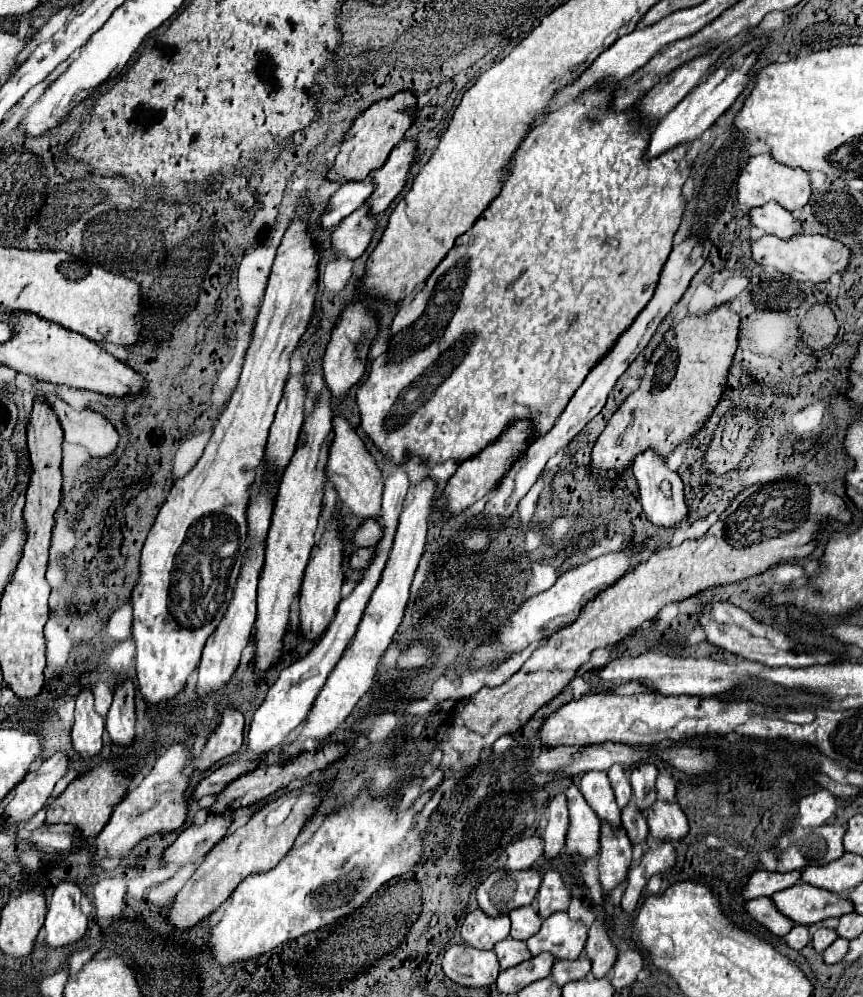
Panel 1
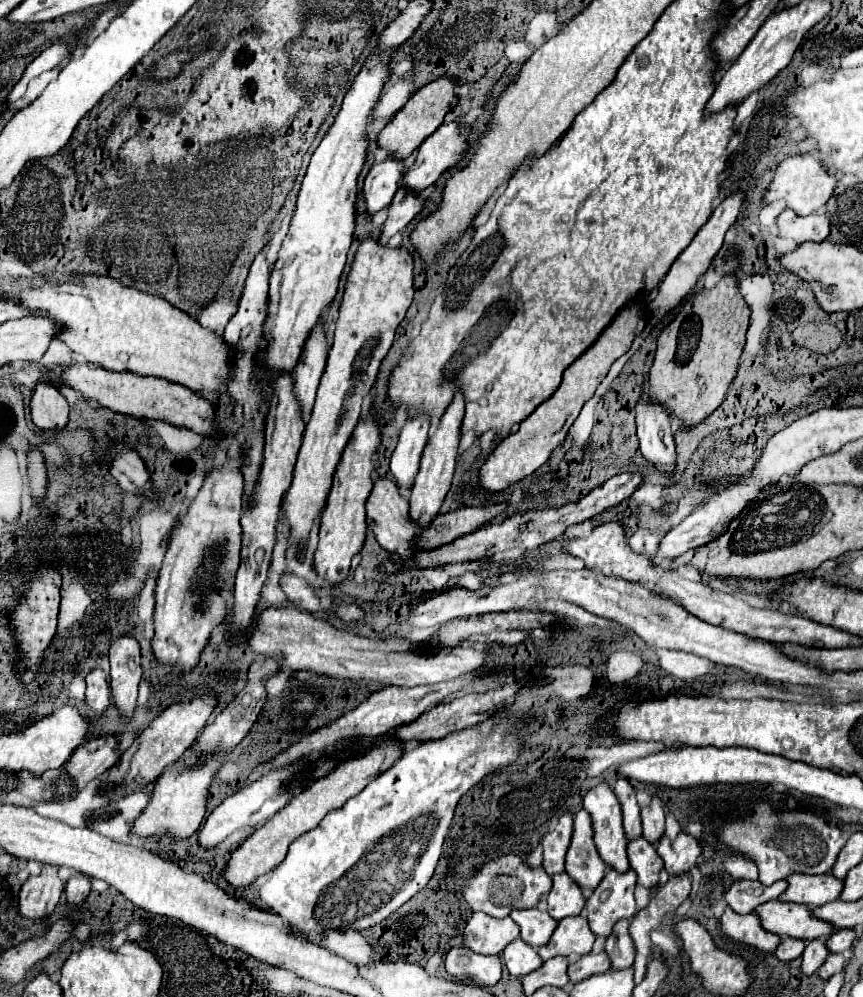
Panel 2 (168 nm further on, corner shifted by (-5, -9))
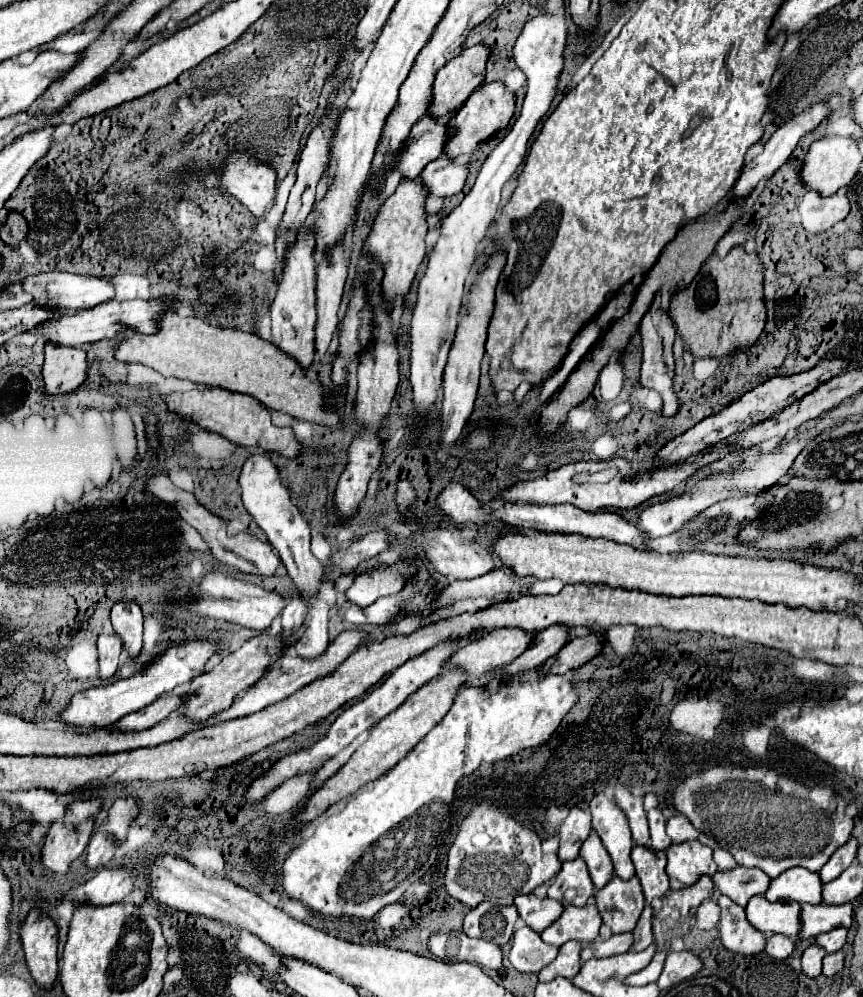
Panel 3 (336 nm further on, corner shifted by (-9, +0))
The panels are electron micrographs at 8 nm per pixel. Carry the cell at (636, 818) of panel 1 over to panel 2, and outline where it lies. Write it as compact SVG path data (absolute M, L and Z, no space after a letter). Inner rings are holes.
M644 836L630 840L628 860L630 860L630 868L636 870L640 884L644 884L646 888L654 888L658 884L658 872L664 866L664 862L658 856L656 848L648 844L648 840L644 840Z

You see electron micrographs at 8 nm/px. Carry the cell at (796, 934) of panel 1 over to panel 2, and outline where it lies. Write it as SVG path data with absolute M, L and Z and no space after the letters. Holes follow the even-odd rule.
M786 938L784 942L780 942L780 946L778 946L778 950L776 950L774 954L776 954L780 960L790 962L790 960L800 958L802 952L804 952L804 948L806 948L804 940L792 940L792 938Z

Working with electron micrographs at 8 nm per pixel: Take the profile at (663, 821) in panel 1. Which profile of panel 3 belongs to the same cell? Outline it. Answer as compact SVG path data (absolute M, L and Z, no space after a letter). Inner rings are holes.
M696 839L680 845L670 845L666 855L666 873L684 885L694 885L702 875L714 875L718 871L712 859L712 849Z

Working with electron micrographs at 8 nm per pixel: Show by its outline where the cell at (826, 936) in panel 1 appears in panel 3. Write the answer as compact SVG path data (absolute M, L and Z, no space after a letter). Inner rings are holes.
M810 945L802 955L802 973L810 979L816 979L818 975L822 975L822 957L824 955L826 955L824 949Z

